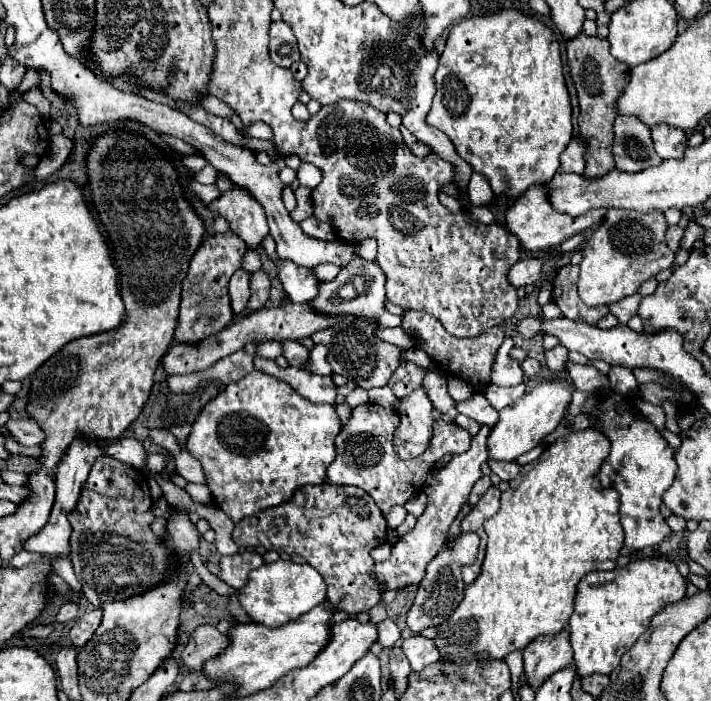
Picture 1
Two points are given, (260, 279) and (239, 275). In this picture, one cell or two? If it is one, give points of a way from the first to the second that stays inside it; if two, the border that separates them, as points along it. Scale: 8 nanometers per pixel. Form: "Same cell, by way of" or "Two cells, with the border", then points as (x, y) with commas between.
Two cells, with the border (246, 312), (248, 300), (251, 296), (251, 273)

